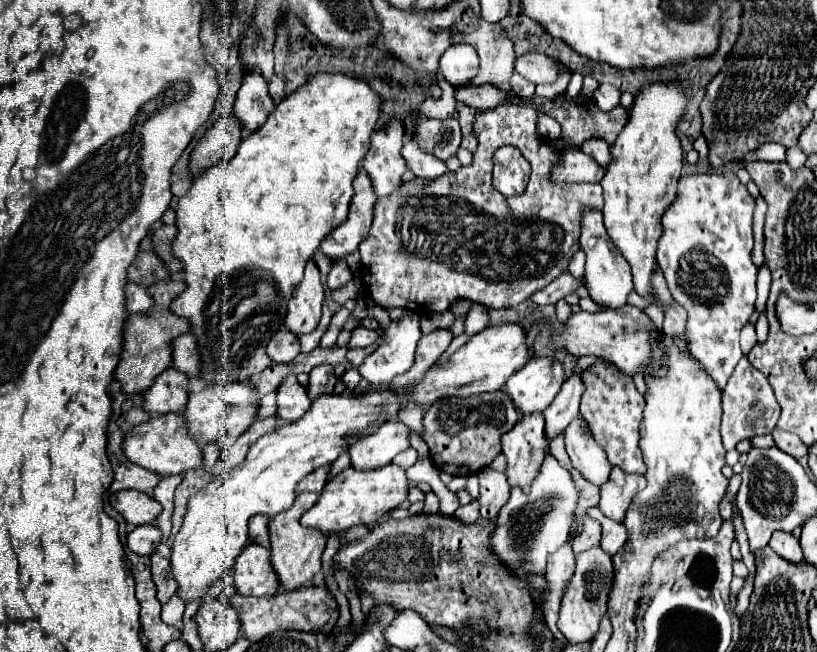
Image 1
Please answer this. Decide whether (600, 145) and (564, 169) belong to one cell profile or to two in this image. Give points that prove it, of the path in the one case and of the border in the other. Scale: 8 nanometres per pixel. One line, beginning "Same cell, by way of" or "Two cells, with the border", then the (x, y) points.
Two cells, with the border (580, 148), (585, 154), (587, 154), (587, 156), (590, 156), (591, 158), (593, 158), (593, 160), (596, 160), (603, 168), (606, 169)

